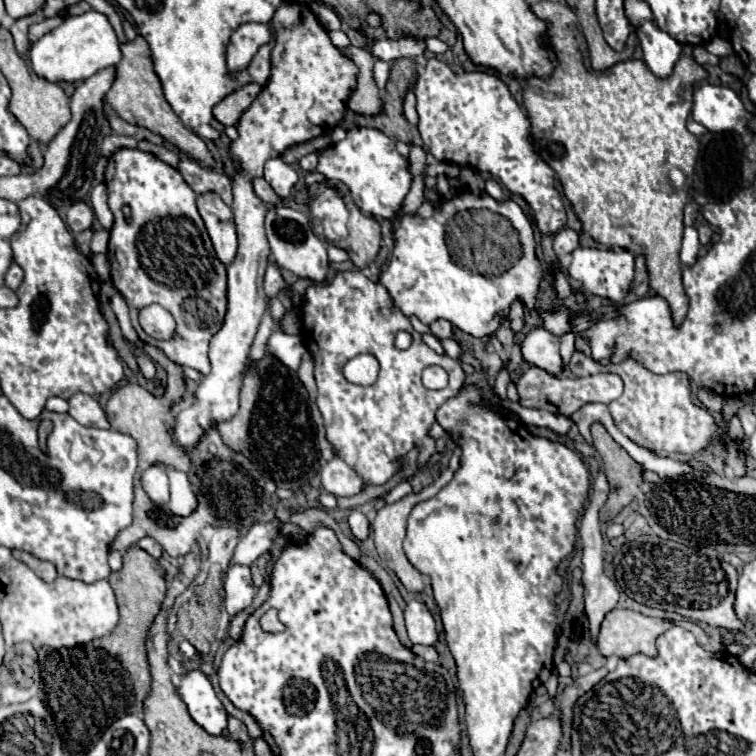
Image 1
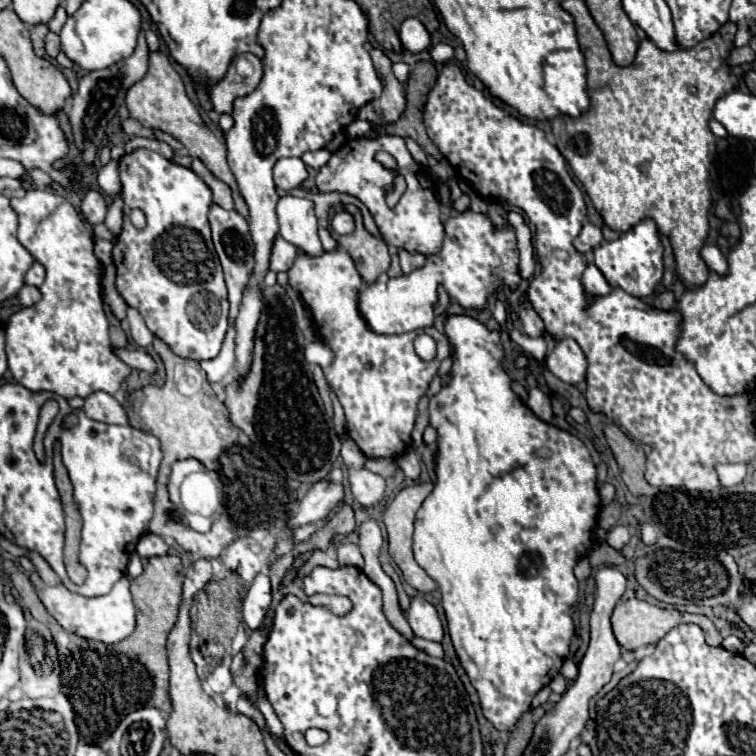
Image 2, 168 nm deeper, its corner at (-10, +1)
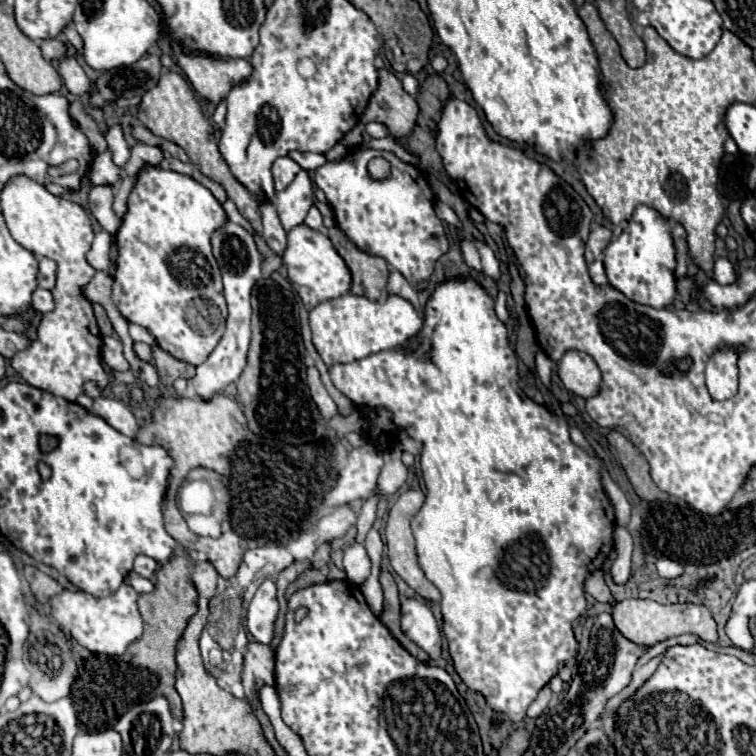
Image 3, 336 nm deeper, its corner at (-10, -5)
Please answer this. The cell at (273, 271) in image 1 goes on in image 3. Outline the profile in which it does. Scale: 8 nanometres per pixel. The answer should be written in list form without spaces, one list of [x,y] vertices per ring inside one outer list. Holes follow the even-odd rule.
[[[262,200],[260,212],[262,212],[262,224],[264,224],[262,238],[276,254],[282,254],[286,248],[286,230],[282,228],[282,222],[278,218],[274,200]]]

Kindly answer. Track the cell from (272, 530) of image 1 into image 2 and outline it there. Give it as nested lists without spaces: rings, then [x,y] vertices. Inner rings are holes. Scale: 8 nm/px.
[[[328,480],[316,482],[300,500],[298,508],[294,508],[294,512],[290,514],[286,528],[290,530],[308,522],[320,522],[322,518],[330,516],[338,502],[342,502],[342,496],[344,496],[342,484],[332,484]]]

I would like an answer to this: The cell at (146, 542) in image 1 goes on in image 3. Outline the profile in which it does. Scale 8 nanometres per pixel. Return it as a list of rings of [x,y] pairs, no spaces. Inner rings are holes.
[[[138,556],[136,558],[136,562],[134,562],[134,568],[132,568],[132,572],[136,572],[138,576],[142,576],[142,578],[154,578],[154,574],[156,574],[156,560],[150,560],[148,556]]]

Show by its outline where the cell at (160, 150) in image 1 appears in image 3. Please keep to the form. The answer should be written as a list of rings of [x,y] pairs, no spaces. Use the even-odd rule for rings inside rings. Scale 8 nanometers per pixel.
[[[138,142],[132,148],[132,156],[130,156],[128,164],[124,166],[124,172],[128,176],[136,176],[144,166],[158,166],[160,160],[162,160],[162,150],[160,148]]]

